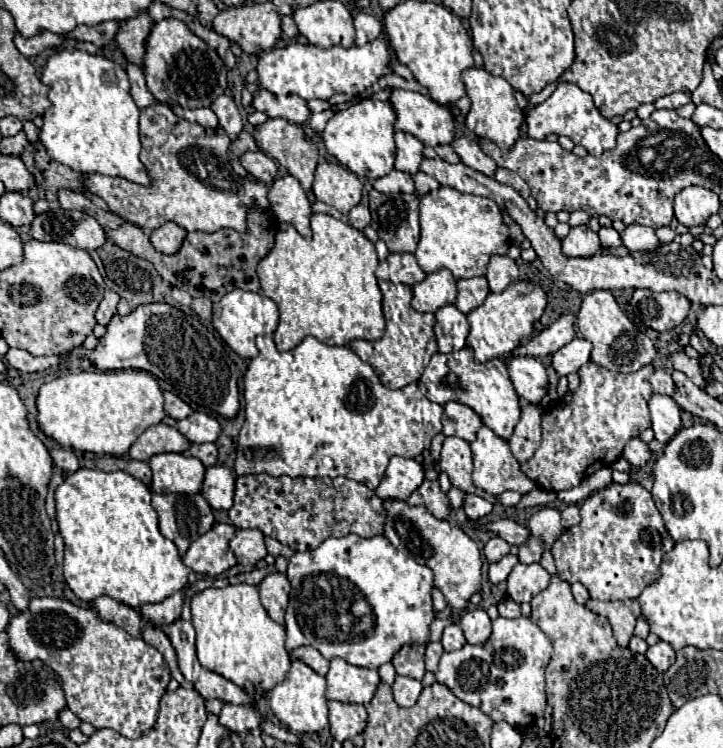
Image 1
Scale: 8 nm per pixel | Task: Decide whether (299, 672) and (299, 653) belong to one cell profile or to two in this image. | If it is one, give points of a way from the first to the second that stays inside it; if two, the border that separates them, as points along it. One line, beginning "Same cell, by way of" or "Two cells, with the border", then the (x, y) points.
Two cells, with the border (291, 660), (298, 659), (298, 661), (306, 663), (306, 665), (308, 665), (310, 669), (316, 671), (318, 675), (325, 676)

